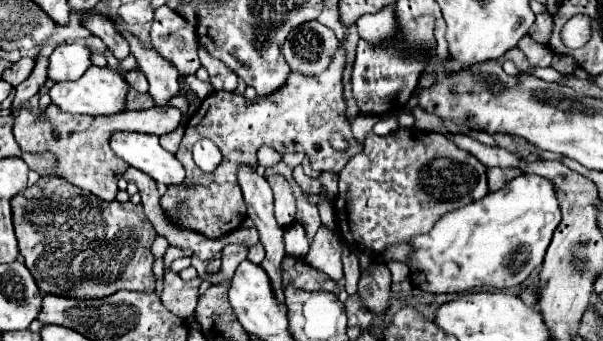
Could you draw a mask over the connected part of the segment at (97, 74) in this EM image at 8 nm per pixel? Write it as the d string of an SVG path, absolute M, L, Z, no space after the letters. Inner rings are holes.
M91 66L79 80L75 82L55 82L49 90L53 104L57 104L61 110L71 114L89 114L89 116L107 116L107 114L119 114L125 112L125 100L127 100L129 84L115 68L97 68Z

